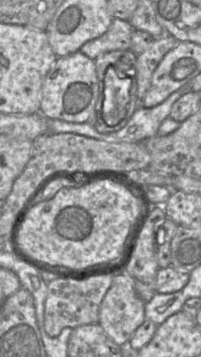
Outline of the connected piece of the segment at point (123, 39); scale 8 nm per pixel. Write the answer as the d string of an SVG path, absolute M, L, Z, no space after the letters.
M113 18L108 30L98 38L87 41L80 52L95 60L99 55L114 50L129 50L134 28L128 20Z

